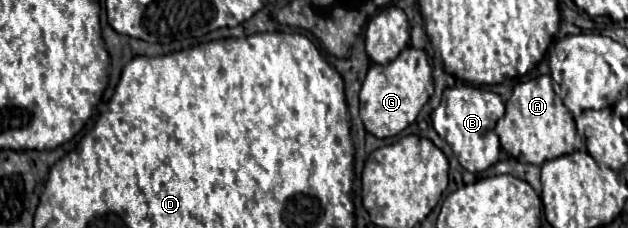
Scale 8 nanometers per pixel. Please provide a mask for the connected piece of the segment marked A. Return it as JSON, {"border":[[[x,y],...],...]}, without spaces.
{"border":[[[538,76],[514,88],[506,102],[506,114],[498,120],[494,132],[500,138],[502,150],[520,162],[540,166],[546,160],[572,154],[577,147],[577,130],[572,114],[562,99],[552,90],[550,76]]]}

